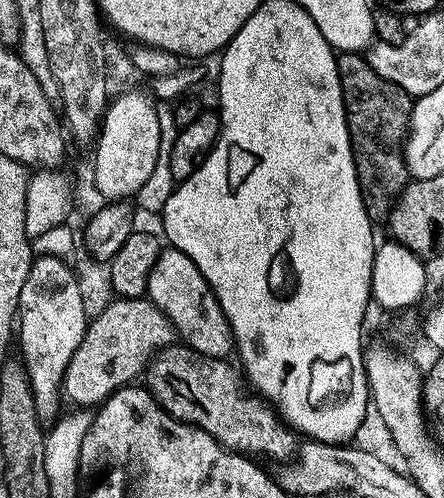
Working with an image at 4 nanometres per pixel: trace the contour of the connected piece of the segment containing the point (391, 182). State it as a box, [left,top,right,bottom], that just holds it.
[336,53,414,222]

